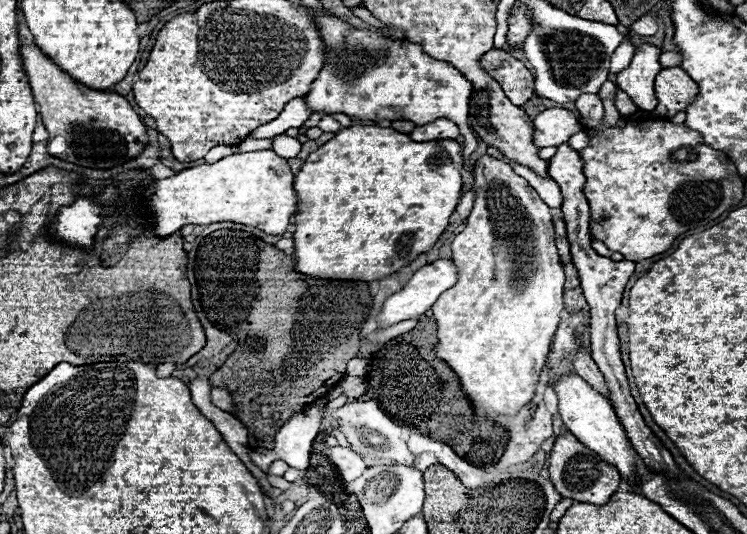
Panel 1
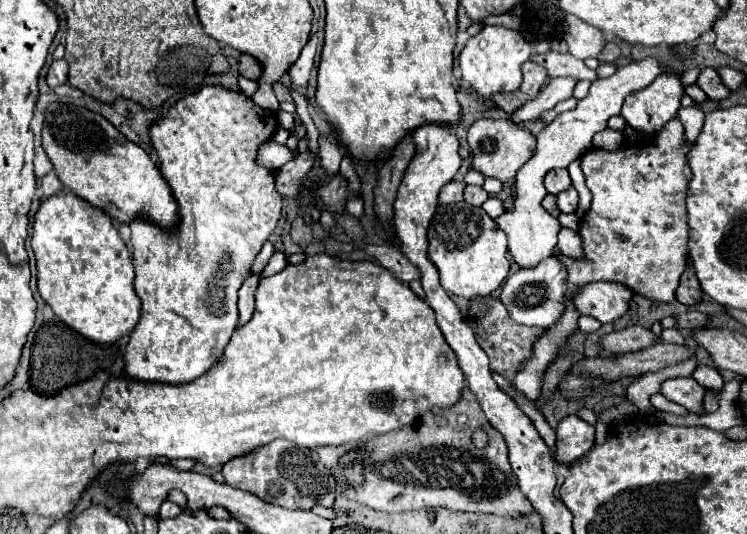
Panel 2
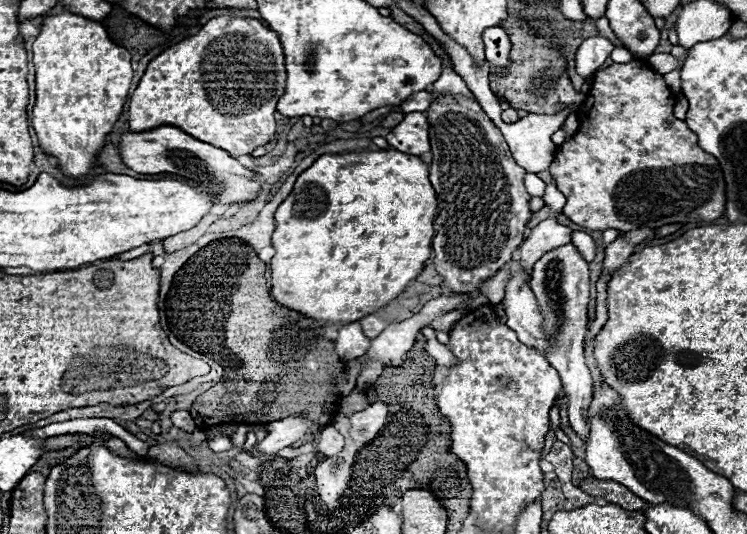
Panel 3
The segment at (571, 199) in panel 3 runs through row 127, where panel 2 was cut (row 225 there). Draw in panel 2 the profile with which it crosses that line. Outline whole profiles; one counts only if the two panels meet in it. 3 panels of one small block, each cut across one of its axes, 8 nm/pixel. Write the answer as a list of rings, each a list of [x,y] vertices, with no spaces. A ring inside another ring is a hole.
[[[670,120],[662,132],[658,132],[652,138],[652,144],[646,148],[618,148],[616,152],[606,152],[598,148],[588,148],[580,156],[580,168],[586,178],[586,186],[592,192],[592,206],[586,212],[586,216],[580,220],[578,234],[582,238],[582,248],[586,252],[586,262],[578,262],[566,256],[558,256],[560,262],[568,268],[568,290],[566,290],[566,312],[564,316],[548,328],[548,332],[536,342],[532,358],[522,366],[522,370],[516,374],[512,384],[524,392],[530,400],[536,400],[540,396],[544,372],[548,364],[552,362],[556,350],[568,340],[568,336],[578,328],[578,312],[570,302],[570,296],[578,292],[578,288],[586,286],[588,282],[596,280],[608,280],[618,282],[630,288],[636,294],[642,294],[656,302],[672,302],[676,298],[676,288],[680,284],[680,276],[686,266],[688,256],[688,216],[686,216],[686,188],[690,182],[690,168],[686,168],[686,152],[690,146],[684,144],[684,126],[680,120]]]

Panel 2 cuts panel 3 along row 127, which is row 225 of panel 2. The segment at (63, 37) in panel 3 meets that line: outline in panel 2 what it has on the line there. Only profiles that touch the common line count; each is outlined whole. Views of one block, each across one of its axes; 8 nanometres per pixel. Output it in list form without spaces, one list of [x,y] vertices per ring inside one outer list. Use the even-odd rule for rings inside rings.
[[[64,188],[40,202],[30,244],[36,256],[38,292],[72,330],[96,344],[112,344],[138,324],[140,298],[134,292],[132,252],[106,212]]]

